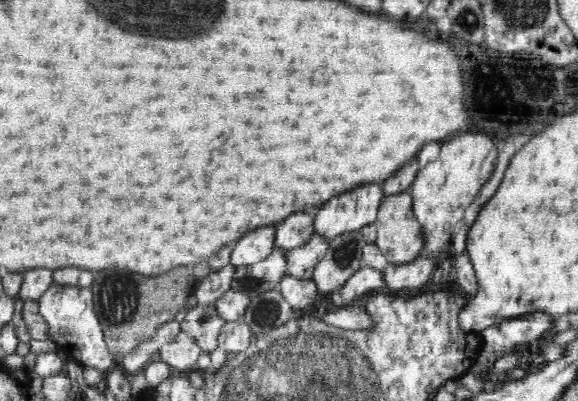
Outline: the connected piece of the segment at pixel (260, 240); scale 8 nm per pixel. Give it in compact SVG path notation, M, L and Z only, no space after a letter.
M259 227L232 246L230 265L234 268L264 261L275 249L276 231L273 227Z

